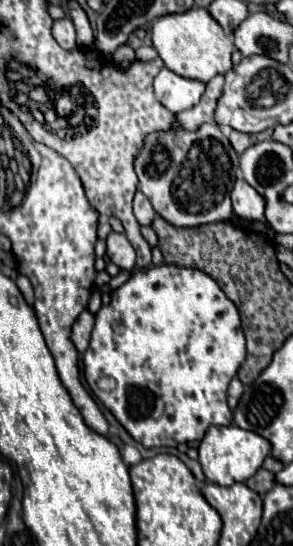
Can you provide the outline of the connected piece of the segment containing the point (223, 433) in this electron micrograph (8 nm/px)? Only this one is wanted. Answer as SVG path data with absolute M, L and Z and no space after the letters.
M236 424L230 426L210 426L208 434L200 442L200 464L208 482L220 486L232 486L238 482L246 482L252 478L258 468L264 464L266 456L270 454L270 442L250 430L242 430Z

